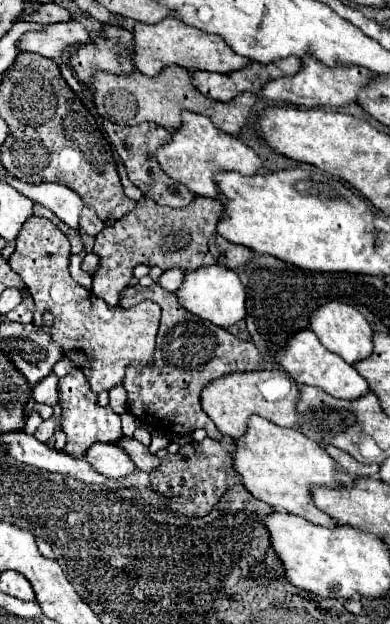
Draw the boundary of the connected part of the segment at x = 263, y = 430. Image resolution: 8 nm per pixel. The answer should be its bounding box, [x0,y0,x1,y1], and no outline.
[234,416,342,526]

